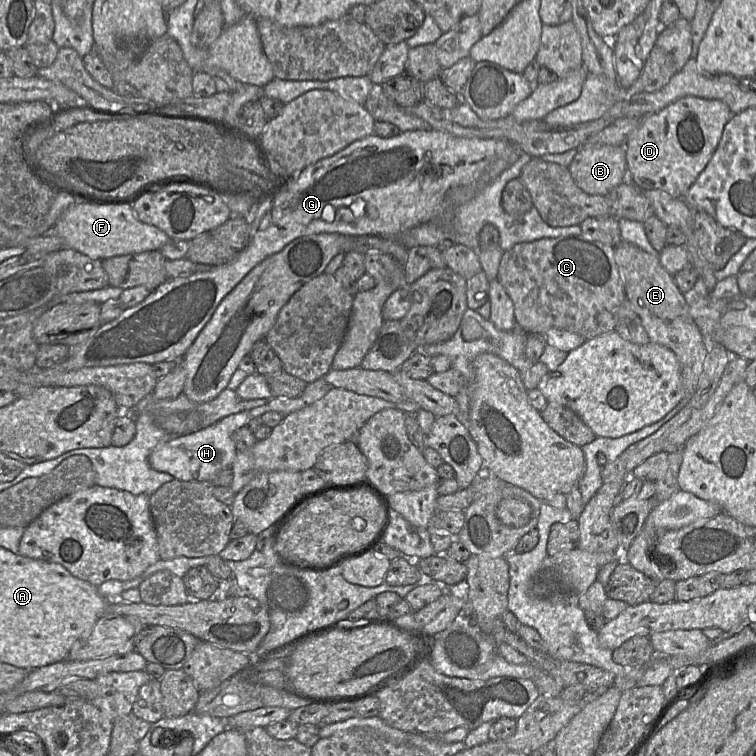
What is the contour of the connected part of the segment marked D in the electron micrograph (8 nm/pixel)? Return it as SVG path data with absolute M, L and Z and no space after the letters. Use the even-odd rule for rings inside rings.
M695 96L680 98L642 120L625 144L627 175L640 190L660 190L674 198L684 198L689 187L708 164L721 139L724 126L732 117L729 107L717 99Z

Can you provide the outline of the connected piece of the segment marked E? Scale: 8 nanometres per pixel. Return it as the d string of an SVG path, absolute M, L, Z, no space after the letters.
M622 240L614 247L614 258L623 278L626 299L639 316L650 341L664 345L671 350L680 364L684 397L663 418L667 422L687 405L697 388L707 355L704 338L691 317L687 302L678 290L673 276L663 268L657 256Z

